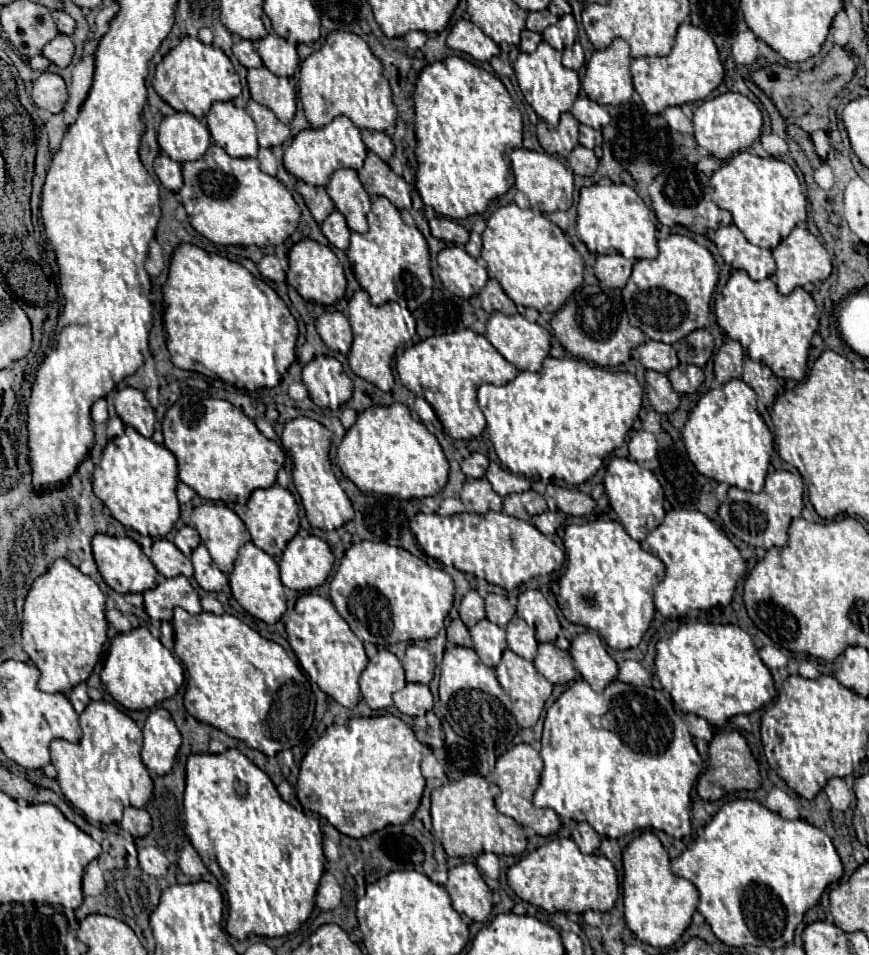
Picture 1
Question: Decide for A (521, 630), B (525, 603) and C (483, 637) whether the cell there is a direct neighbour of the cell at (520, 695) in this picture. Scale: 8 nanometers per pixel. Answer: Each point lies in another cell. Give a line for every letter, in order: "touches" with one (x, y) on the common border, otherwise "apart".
A: touches (519, 654)
B: apart
C: touches (500, 658)

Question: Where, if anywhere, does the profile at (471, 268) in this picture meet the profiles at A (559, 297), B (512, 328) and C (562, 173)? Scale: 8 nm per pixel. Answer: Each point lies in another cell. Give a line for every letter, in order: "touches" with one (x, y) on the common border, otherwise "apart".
A: touches (485, 267)
B: apart
C: apart

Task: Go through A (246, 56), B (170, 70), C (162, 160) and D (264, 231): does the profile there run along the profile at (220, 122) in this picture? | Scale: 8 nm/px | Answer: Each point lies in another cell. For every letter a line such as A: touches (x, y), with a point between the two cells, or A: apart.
A: apart
B: touches (214, 102)
C: apart
D: touches (230, 154)

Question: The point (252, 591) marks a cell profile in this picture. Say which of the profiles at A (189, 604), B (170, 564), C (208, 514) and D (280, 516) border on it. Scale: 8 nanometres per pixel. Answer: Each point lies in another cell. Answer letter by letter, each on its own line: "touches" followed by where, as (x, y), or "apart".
A: apart
B: apart
C: touches (237, 555)
D: touches (263, 550)

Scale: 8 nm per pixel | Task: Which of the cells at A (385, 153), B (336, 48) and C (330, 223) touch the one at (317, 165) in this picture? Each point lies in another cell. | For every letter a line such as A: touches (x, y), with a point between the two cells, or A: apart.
A: touches (363, 141)
B: touches (334, 118)
C: apart

